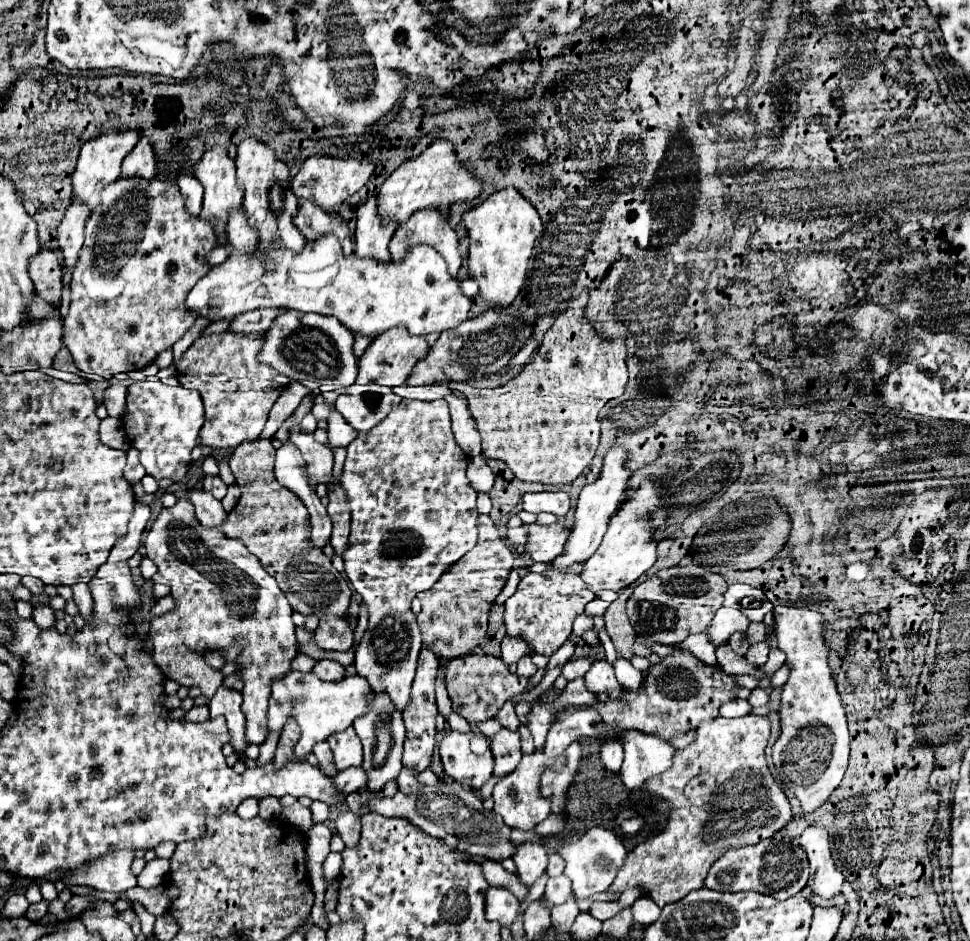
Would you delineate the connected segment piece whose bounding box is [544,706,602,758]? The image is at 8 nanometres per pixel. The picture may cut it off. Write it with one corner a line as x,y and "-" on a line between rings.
592,706
576,708
570,714
562,712
560,720
550,726
550,732
548,732
548,738
546,738
546,746
544,746
544,754
548,758
556,758
574,740
578,740
582,736
600,738
602,736
602,728
596,728
596,720
600,720
600,716
598,716
596,708
592,708

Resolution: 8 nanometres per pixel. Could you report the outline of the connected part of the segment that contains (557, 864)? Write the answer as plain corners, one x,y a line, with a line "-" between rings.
550,854
550,866
546,868
546,874
548,876
560,876
562,872
564,872
564,866
566,866
566,862
564,862
564,858
560,856
560,854

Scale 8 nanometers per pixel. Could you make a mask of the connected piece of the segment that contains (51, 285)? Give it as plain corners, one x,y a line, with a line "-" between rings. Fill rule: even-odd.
40,248
40,252
30,258
28,272
36,292
56,306
56,300
62,296
62,264
56,254
48,248

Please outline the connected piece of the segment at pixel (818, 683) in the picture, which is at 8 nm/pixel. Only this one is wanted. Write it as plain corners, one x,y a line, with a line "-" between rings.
778,604
774,608
778,612
776,618
776,640
778,648
786,654
786,664
790,664
792,672
788,682
782,690
782,708
780,708
780,722
782,732
772,748
772,760
778,774
784,774
786,788
794,790
798,800
802,802
802,814
820,808
834,788
842,782
842,776
848,768
848,724
846,724
846,710
842,706
842,698
838,694
836,682
832,678
832,670
828,666
828,646
824,644
824,616
818,610

